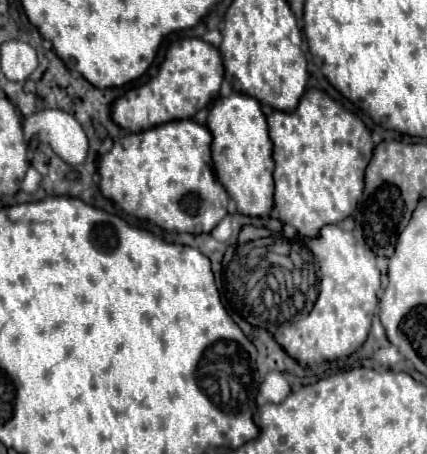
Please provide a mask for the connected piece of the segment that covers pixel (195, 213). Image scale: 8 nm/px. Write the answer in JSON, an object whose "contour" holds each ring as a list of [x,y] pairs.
{"contour":[[[192,118],[164,122],[150,130],[116,138],[110,152],[102,154],[98,162],[100,162],[98,164],[100,192],[112,202],[116,202],[124,212],[142,220],[150,220],[158,224],[160,228],[202,234],[202,232],[210,232],[228,214],[228,194],[224,186],[216,180],[208,164],[210,162],[210,132]]]}

